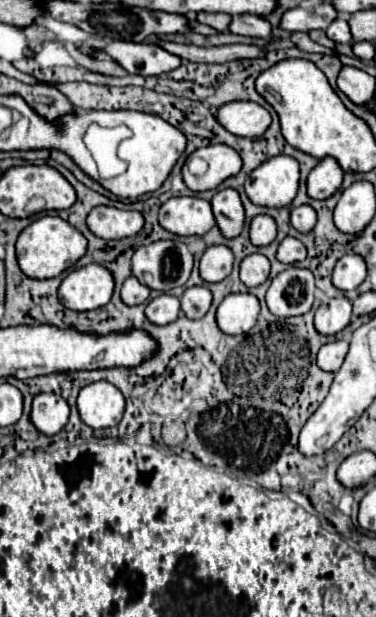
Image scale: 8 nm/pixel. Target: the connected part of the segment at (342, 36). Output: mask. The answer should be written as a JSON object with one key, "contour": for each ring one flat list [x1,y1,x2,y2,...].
{"contour":[[336,17,336,21,332,21,332,25,326,29,328,39,332,39,334,43,350,43,352,35,350,35,350,27,348,21,342,17]]}

